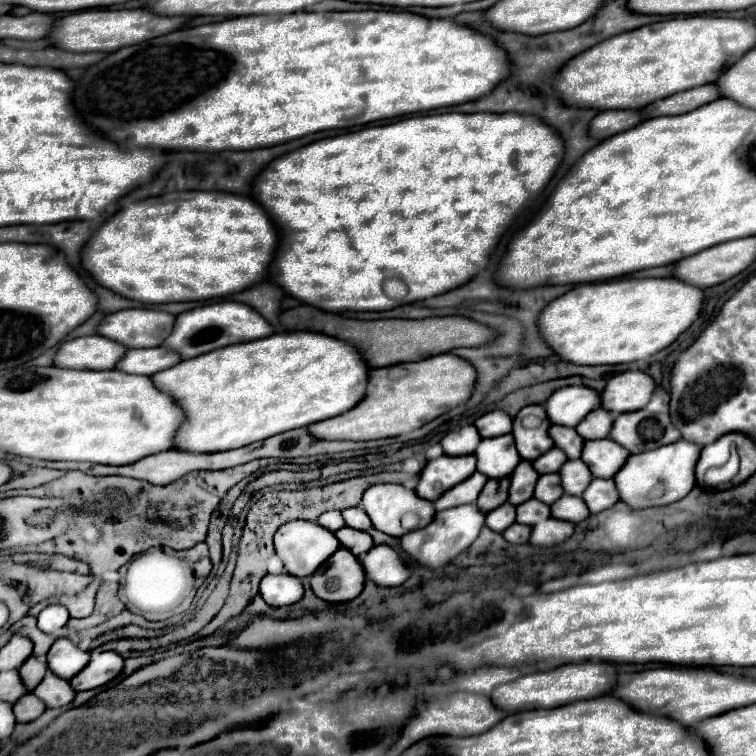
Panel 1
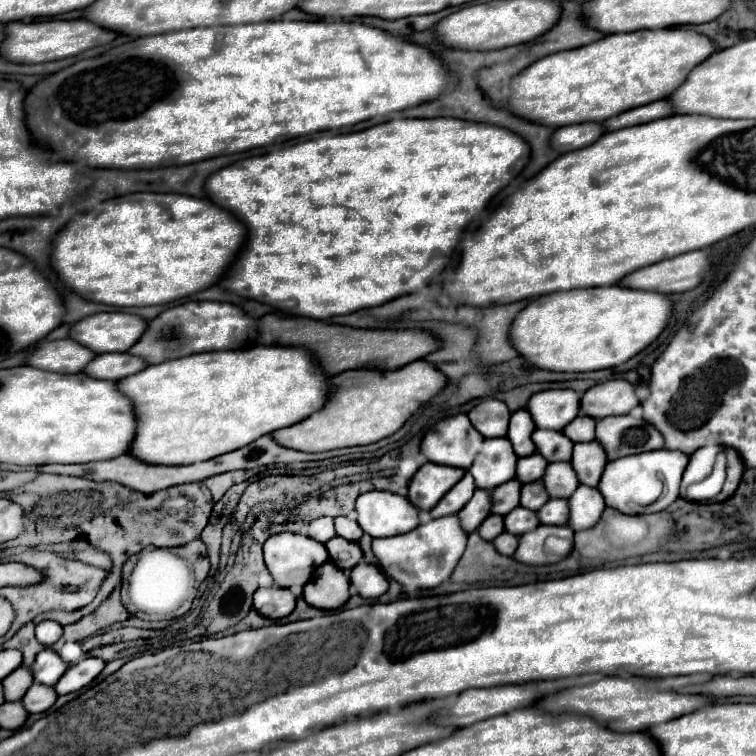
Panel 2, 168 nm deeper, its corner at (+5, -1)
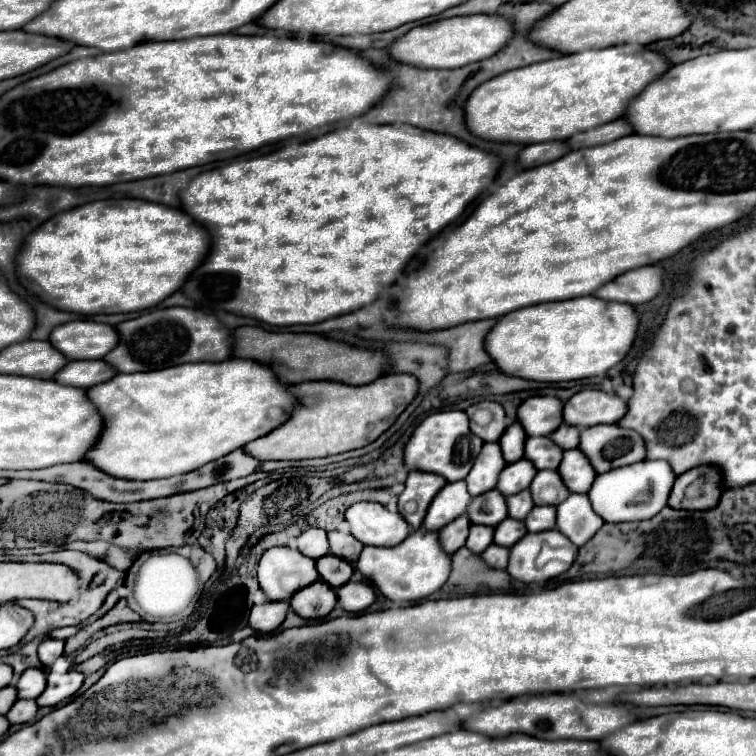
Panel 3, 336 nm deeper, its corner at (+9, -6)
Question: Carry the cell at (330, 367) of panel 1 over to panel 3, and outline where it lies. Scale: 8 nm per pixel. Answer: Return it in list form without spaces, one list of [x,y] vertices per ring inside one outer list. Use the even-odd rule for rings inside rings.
[[[228,358],[216,364],[198,362],[152,372],[116,374],[112,380],[88,388],[86,396],[102,416],[102,432],[84,460],[124,480],[154,480],[186,474],[272,432],[292,414],[292,394],[278,382],[274,372],[264,364],[240,358]]]

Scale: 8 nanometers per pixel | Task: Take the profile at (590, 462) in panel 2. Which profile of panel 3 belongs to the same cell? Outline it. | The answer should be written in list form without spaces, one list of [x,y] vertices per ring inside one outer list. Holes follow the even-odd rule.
[[[578,448],[564,452],[564,458],[558,466],[558,474],[564,480],[566,488],[576,494],[586,494],[596,478],[596,472],[592,470],[588,458],[584,458]]]

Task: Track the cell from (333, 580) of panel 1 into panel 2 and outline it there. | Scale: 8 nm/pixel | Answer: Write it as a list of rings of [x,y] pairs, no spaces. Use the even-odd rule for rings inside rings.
[[[326,561],[306,583],[304,599],[318,609],[340,609],[350,599],[350,579],[332,561]]]

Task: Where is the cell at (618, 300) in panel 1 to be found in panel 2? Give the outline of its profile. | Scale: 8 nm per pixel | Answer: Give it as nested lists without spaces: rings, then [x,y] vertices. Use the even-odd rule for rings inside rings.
[[[622,285],[556,291],[534,299],[530,305],[522,309],[520,317],[516,317],[516,321],[512,323],[512,341],[516,341],[516,349],[520,349],[520,355],[540,369],[550,371],[610,369],[626,363],[628,359],[644,351],[650,343],[654,343],[658,335],[666,329],[672,317],[672,307],[674,307],[672,301],[664,293],[626,289]]]

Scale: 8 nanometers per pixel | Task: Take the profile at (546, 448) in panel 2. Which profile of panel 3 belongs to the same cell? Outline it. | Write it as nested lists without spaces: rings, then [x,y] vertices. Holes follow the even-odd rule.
[[[528,438],[526,446],[524,446],[524,458],[530,460],[536,470],[556,470],[556,466],[560,464],[562,458],[562,450],[548,438]]]

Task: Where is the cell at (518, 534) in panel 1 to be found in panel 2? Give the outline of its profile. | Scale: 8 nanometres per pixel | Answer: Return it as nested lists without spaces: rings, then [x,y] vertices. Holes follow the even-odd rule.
[[[504,531],[504,533],[500,533],[492,543],[496,545],[496,549],[498,549],[502,555],[514,555],[516,545],[518,545],[518,537],[512,535],[512,533],[508,533],[508,531]]]

